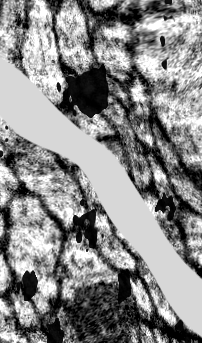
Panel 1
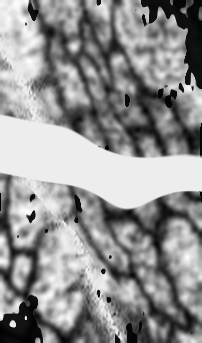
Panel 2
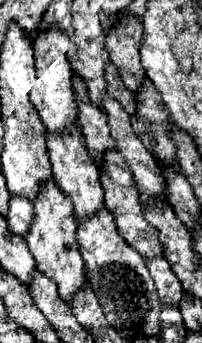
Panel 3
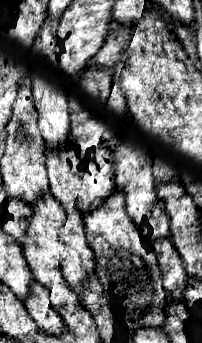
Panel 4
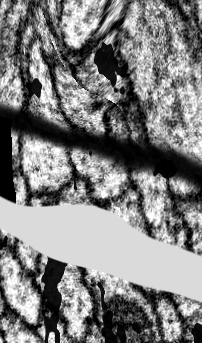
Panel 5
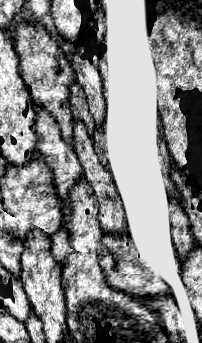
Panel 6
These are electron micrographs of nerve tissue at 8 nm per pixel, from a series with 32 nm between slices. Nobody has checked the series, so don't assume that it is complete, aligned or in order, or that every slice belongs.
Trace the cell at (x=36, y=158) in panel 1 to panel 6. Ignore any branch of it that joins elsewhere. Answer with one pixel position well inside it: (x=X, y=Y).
(x=26, y=197)

